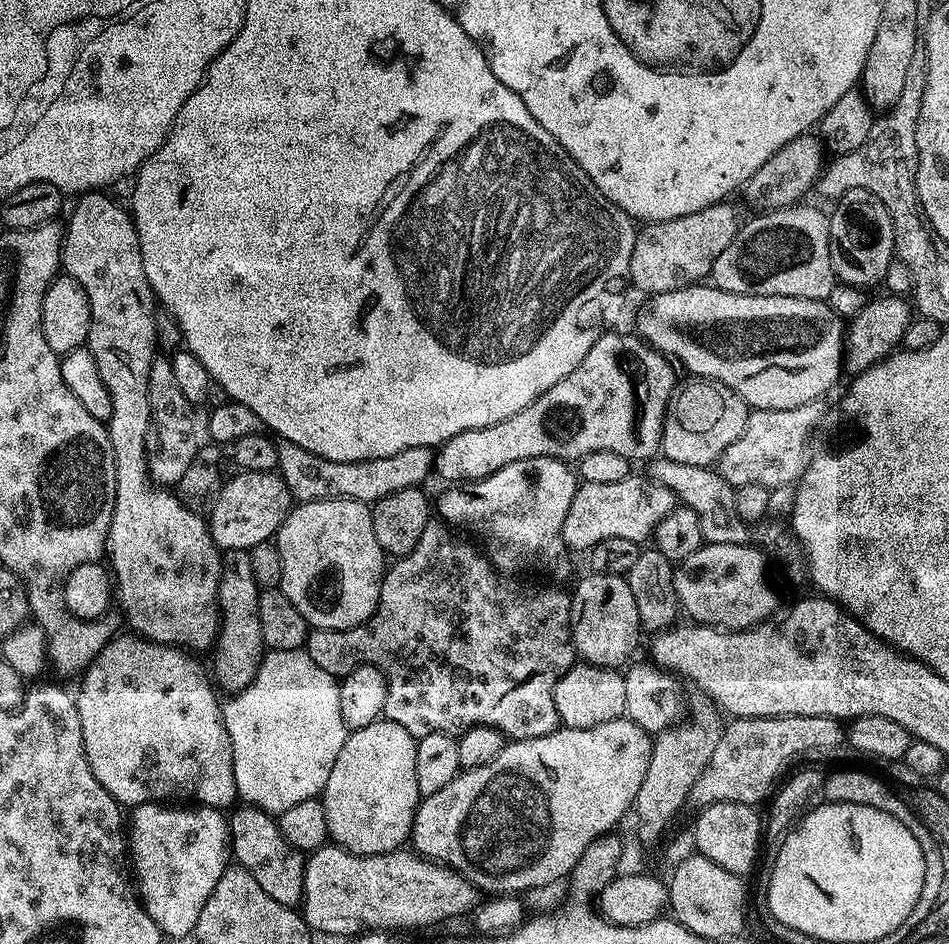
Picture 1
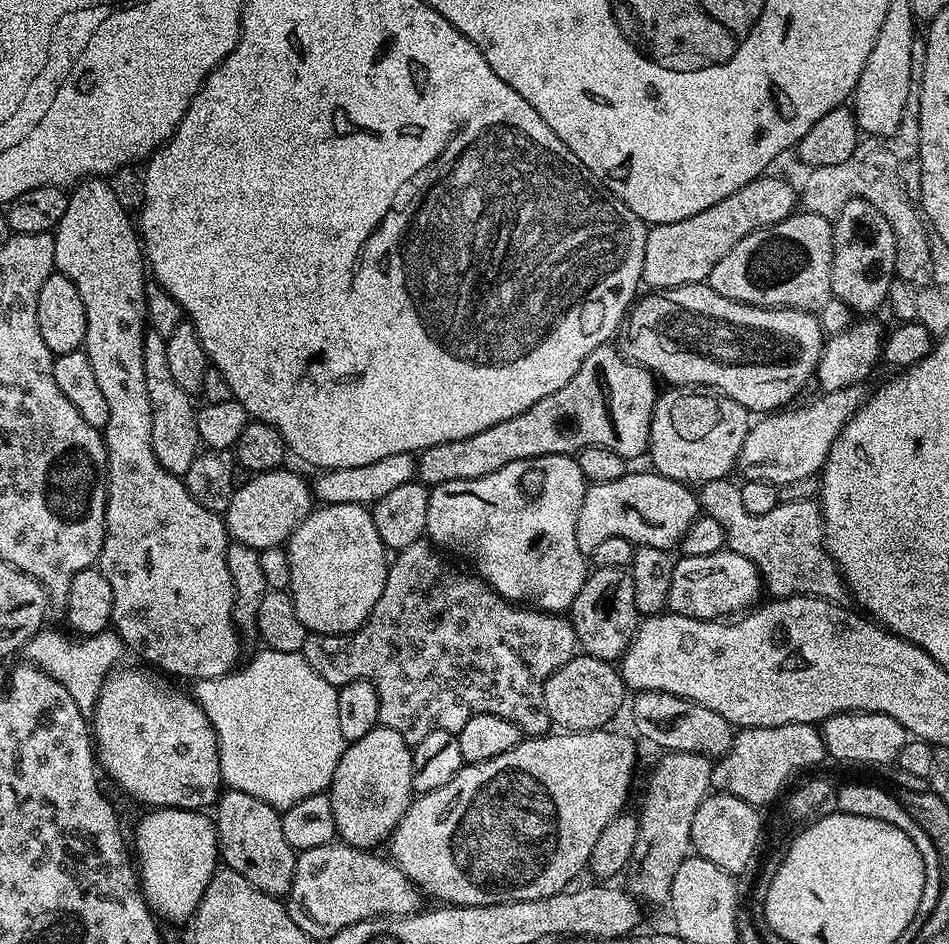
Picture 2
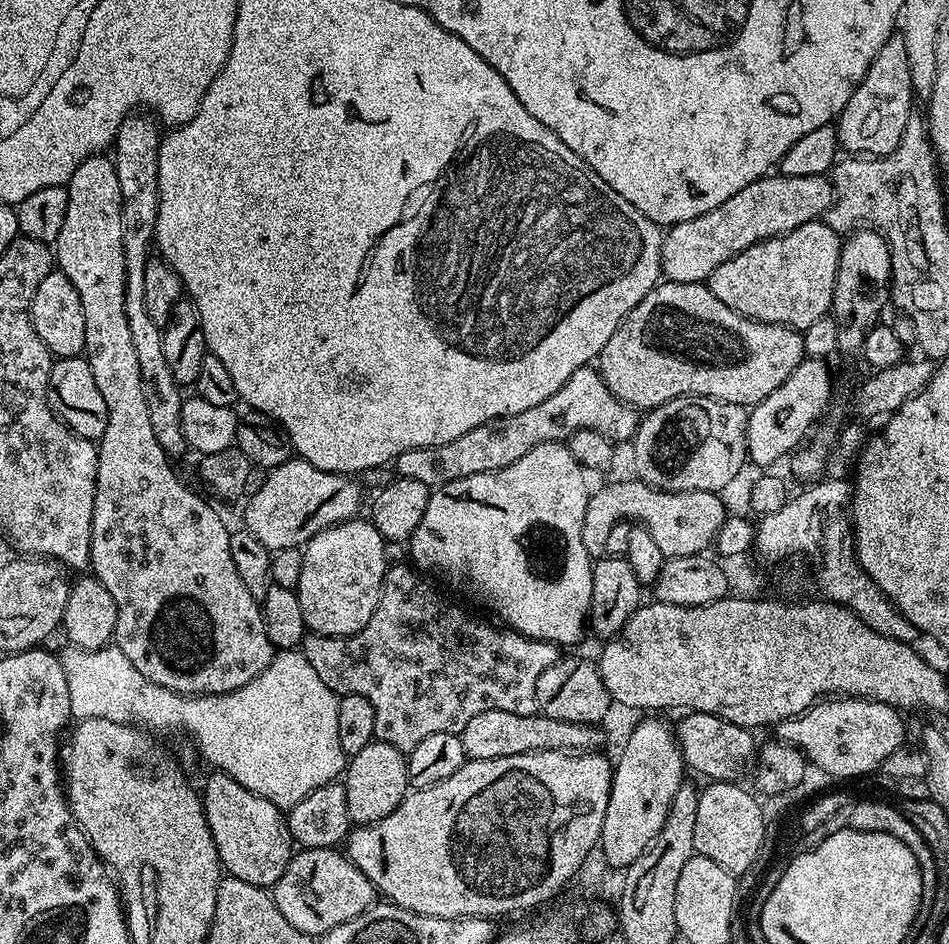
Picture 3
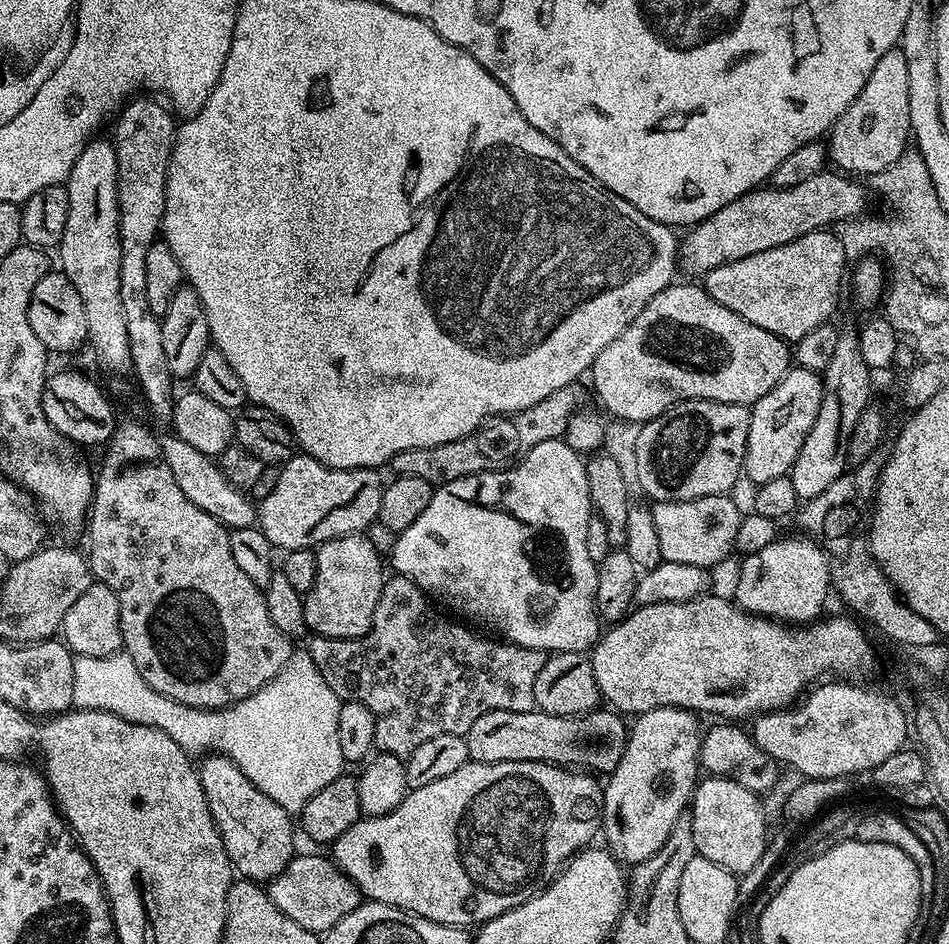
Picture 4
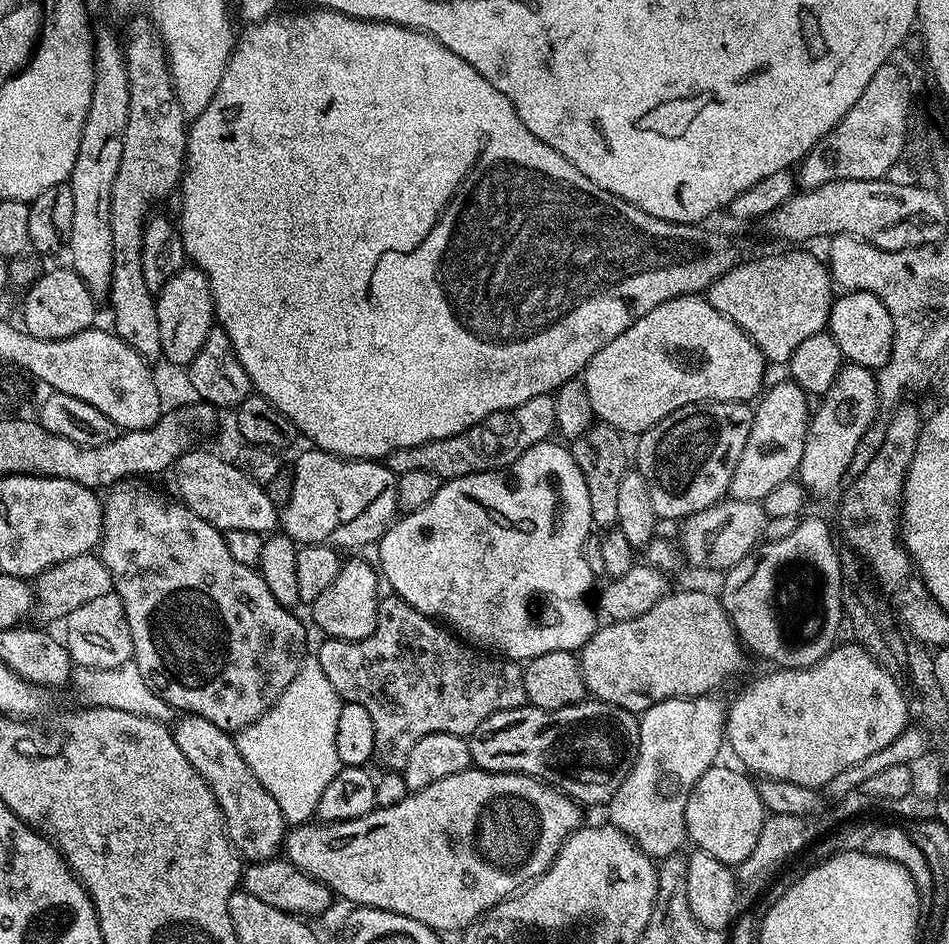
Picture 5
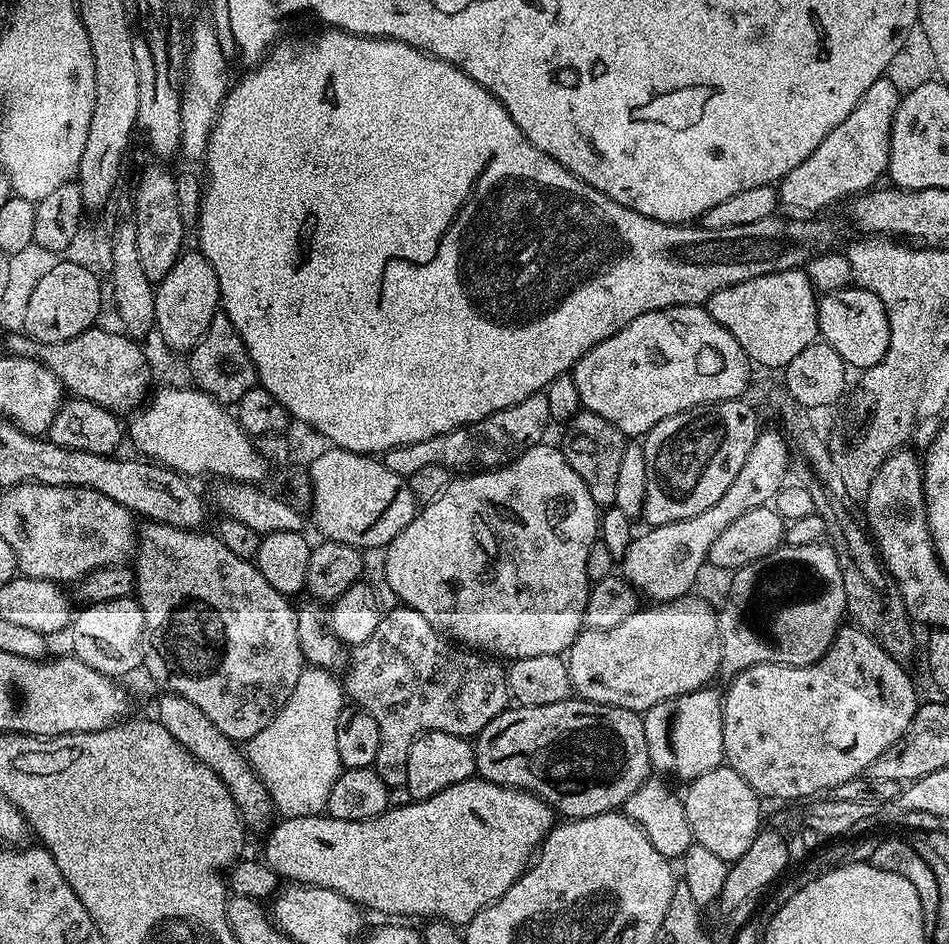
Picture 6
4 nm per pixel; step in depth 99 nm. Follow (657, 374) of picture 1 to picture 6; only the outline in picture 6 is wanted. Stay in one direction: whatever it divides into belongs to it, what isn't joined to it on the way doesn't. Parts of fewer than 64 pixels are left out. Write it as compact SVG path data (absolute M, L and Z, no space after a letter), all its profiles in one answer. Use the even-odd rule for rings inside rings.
M535 392L530 398L510 406L506 410L498 410L473 424L464 424L452 432L443 432L441 436L426 438L422 442L403 444L397 448L392 448L388 452L383 453L382 459L387 468L394 470L394 474L405 478L410 474L414 474L414 470L418 470L422 466L447 466L453 474L486 472L493 468L502 468L506 464L511 464L517 456L521 456L523 452L530 450L534 445L545 443L547 436L544 435L547 434L548 427L550 427L550 421L546 398L543 392Z

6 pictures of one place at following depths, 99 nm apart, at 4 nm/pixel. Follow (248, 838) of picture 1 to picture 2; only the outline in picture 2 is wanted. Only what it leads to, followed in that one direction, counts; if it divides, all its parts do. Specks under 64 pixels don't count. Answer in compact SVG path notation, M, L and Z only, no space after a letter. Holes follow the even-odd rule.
M224 790L214 805L214 821L219 859L258 890L277 898L287 897L298 853L282 835L280 812L250 794Z

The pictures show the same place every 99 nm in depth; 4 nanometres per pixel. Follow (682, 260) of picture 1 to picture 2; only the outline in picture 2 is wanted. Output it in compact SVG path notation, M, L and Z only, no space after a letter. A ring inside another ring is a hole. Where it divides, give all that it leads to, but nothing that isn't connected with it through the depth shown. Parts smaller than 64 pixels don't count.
M765 174L746 182L730 198L714 202L710 210L694 214L682 222L653 224L646 234L646 254L642 257L642 281L649 289L677 288L687 284L703 284L710 270L722 262L722 257L746 234L759 228L774 226L793 215L798 208L798 192L780 176Z

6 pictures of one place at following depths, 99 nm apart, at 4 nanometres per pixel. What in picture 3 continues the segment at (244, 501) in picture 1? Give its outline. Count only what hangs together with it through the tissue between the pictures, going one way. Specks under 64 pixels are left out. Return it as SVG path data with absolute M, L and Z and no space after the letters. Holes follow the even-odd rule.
M293 458L265 476L268 477L244 508L243 527L269 550L300 548L314 534L353 519L359 513L356 512L360 508L360 484L356 481L359 479L351 475L318 470L308 460Z

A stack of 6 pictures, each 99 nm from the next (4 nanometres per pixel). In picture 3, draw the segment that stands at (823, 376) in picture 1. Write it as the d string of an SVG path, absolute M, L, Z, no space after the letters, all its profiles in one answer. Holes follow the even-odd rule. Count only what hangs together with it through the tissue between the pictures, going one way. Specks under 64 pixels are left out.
M668 280L656 285L630 310L600 351L598 371L606 386L623 404L651 410L679 396L708 396L728 404L754 406L777 390L805 359L804 338L795 328L767 324L730 310L708 289L707 283L683 284Z

